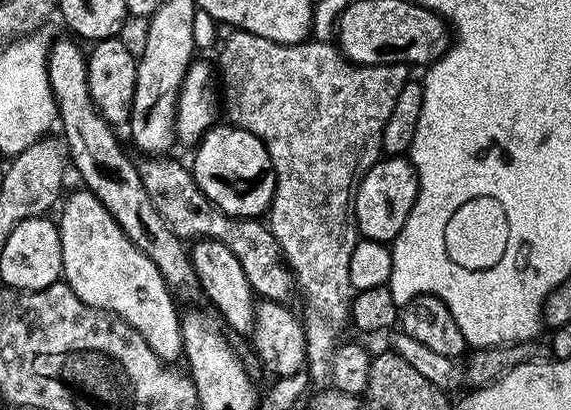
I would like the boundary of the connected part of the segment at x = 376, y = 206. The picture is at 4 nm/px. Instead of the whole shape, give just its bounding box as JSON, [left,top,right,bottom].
[356,157,418,244]

